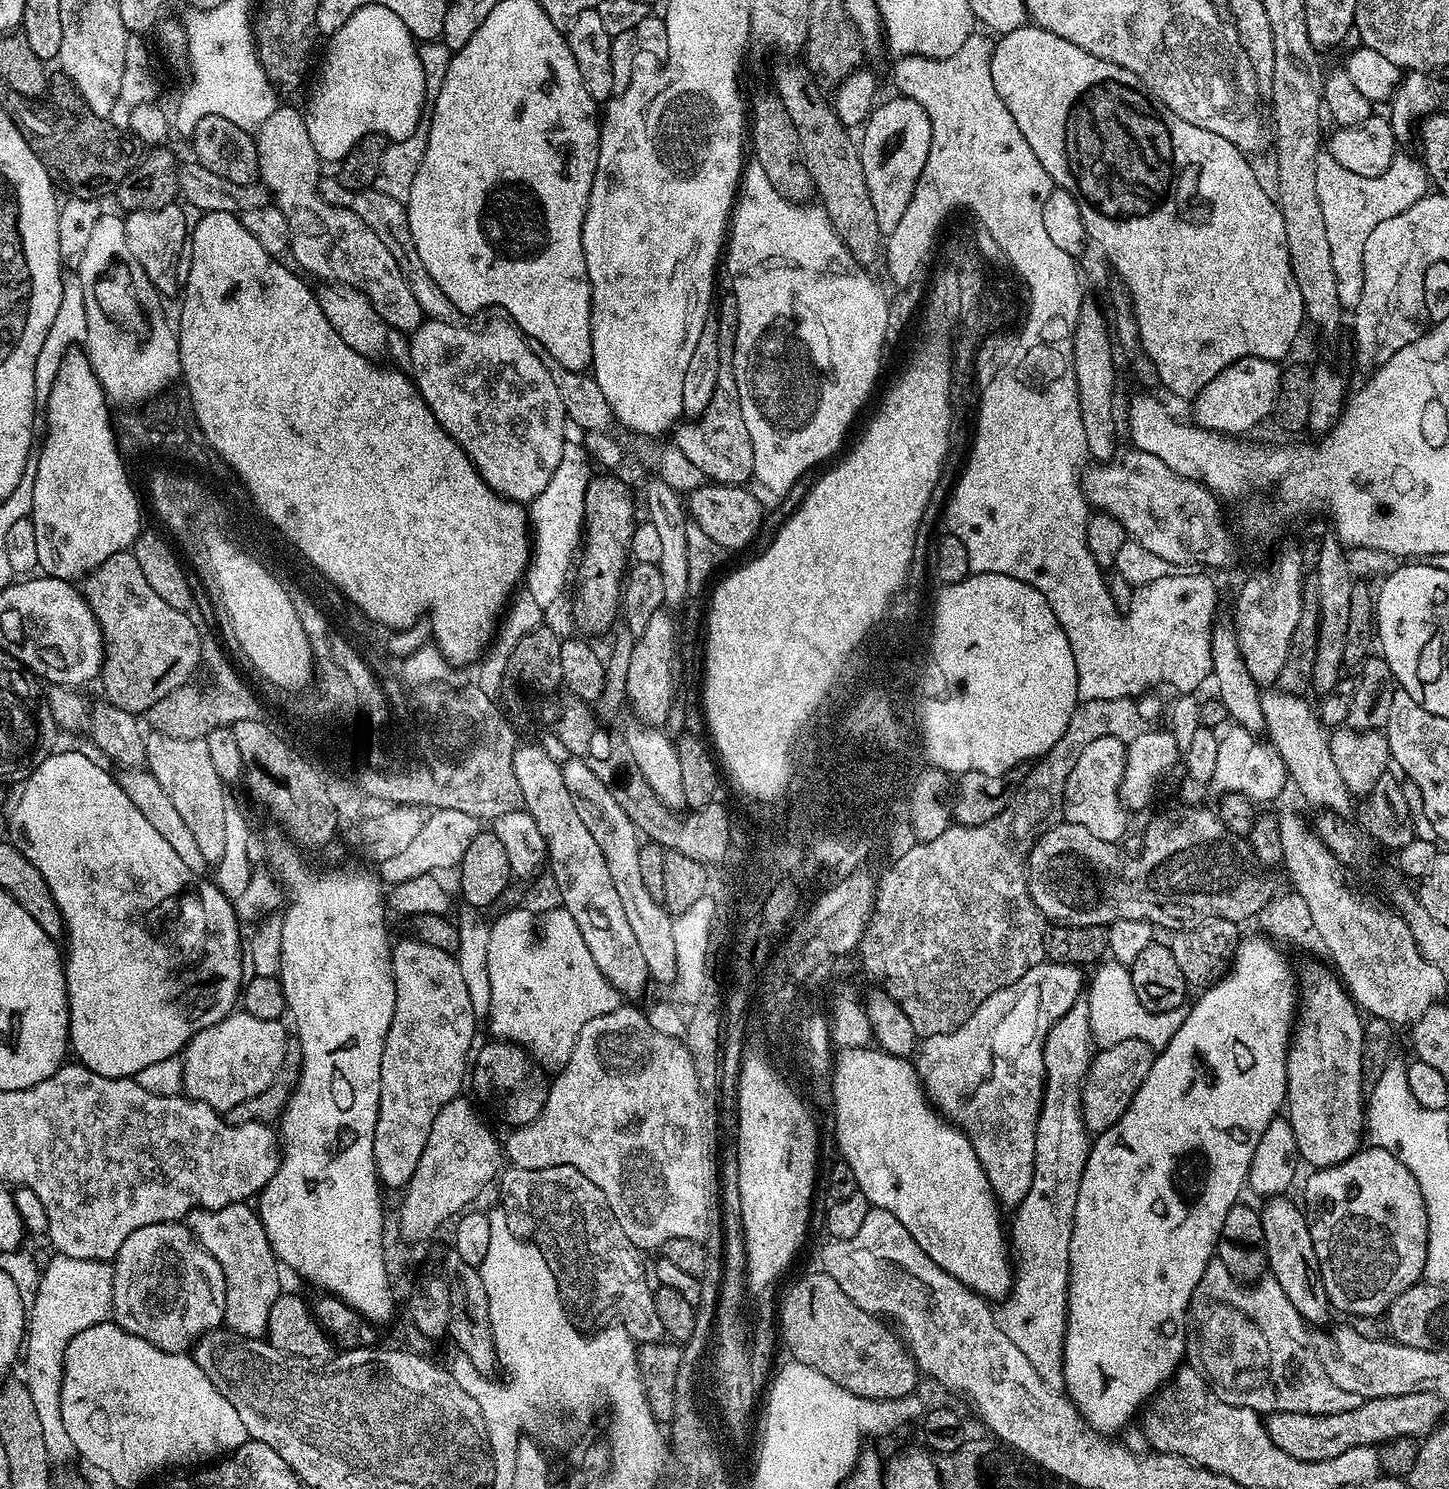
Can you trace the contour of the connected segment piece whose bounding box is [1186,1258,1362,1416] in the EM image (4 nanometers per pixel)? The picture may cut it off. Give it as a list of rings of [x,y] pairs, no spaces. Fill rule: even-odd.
[[[1212,1259],[1206,1266],[1198,1286],[1188,1303],[1186,1313],[1186,1360],[1203,1376],[1214,1394],[1222,1402],[1250,1408],[1255,1412],[1293,1412],[1294,1414],[1342,1414],[1360,1405],[1361,1397],[1350,1390],[1342,1390],[1330,1378],[1324,1368],[1321,1353],[1316,1353],[1308,1337],[1309,1325],[1294,1310],[1290,1298],[1286,1298],[1282,1286],[1265,1274],[1252,1283],[1235,1280],[1218,1259]]]

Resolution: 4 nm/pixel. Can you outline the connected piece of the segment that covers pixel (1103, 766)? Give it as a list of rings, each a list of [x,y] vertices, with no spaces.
[[[1098,738],[1082,750],[1082,758],[1074,762],[1070,776],[1064,787],[1063,819],[1069,824],[1081,824],[1094,834],[1113,842],[1123,841],[1124,831],[1128,828],[1129,809],[1120,800],[1120,779],[1126,762],[1125,741],[1118,738]]]

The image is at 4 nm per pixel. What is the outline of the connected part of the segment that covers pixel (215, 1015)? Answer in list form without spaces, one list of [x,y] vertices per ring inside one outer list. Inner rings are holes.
[[[57,750],[51,756],[46,758],[46,762],[42,762],[34,769],[34,771],[23,781],[24,789],[20,792],[20,801],[16,804],[16,809],[10,815],[10,824],[13,829],[17,828],[15,839],[18,841],[19,847],[22,849],[24,856],[30,862],[34,862],[34,866],[38,866],[38,870],[42,874],[42,878],[46,878],[46,886],[50,886],[50,894],[54,898],[54,902],[58,906],[58,910],[62,914],[66,925],[66,941],[68,940],[68,952],[66,948],[66,959],[64,960],[64,977],[66,978],[66,986],[68,987],[68,1038],[70,1041],[71,1051],[76,1052],[75,1059],[83,1064],[94,1074],[102,1074],[106,1078],[134,1078],[138,1074],[138,1070],[142,1070],[142,1066],[150,1066],[154,1062],[162,1062],[166,1058],[183,1053],[185,1044],[191,1040],[194,1034],[198,1034],[203,1028],[209,1028],[218,1023],[222,1018],[226,1018],[236,1007],[242,991],[242,985],[245,983],[244,968],[246,970],[246,960],[242,955],[240,957],[240,928],[242,922],[236,917],[236,906],[226,894],[222,892],[219,886],[211,879],[194,874],[194,870],[190,870],[190,866],[182,863],[182,858],[178,858],[178,853],[166,842],[166,838],[162,838],[162,834],[158,834],[158,830],[154,830],[154,826],[150,826],[150,822],[146,822],[146,817],[139,812],[138,806],[134,806],[134,802],[130,802],[130,798],[126,798],[126,790],[122,790],[119,779],[115,775],[111,776],[106,769],[100,764],[95,764],[88,756],[83,756],[80,752],[63,752]]]

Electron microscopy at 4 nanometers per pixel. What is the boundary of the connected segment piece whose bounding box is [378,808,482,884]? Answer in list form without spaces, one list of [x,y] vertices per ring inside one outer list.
[[[450,808],[433,809],[424,821],[424,828],[399,854],[381,861],[378,866],[379,877],[388,884],[408,881],[412,877],[428,874],[432,867],[451,864],[458,856],[465,856],[464,846],[470,844],[482,830],[481,819]]]

